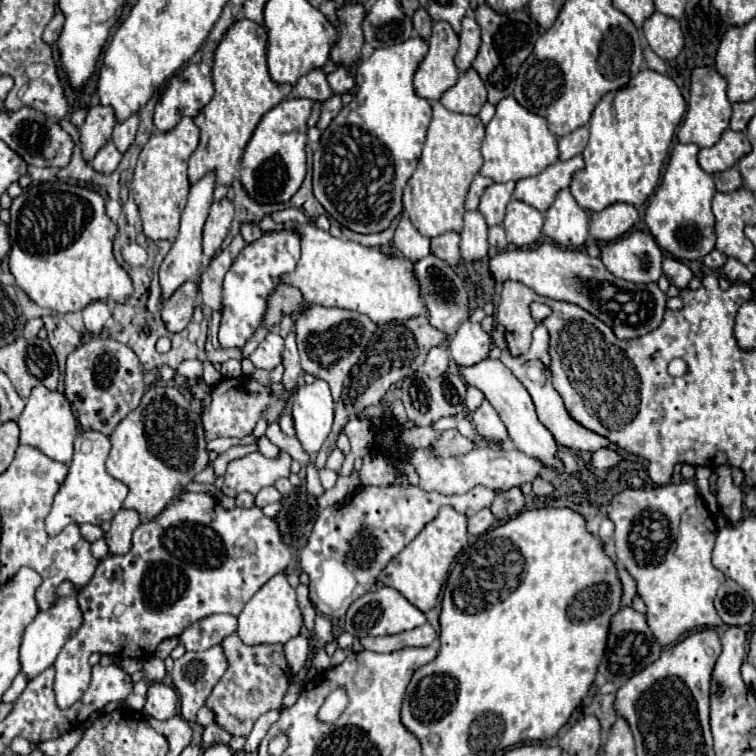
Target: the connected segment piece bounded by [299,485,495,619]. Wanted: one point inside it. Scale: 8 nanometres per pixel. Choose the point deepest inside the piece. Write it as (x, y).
(351, 541)

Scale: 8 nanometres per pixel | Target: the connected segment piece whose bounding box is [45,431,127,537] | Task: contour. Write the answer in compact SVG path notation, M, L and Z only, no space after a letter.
M83 431L75 439L75 453L73 453L73 461L69 465L67 479L61 485L61 489L57 491L53 509L45 519L45 529L47 529L49 537L55 537L57 533L63 531L63 527L67 527L71 523L101 525L103 521L111 521L113 515L121 509L121 503L127 497L127 487L105 471L105 461L107 461L109 449L111 449L109 437L105 437L97 431Z

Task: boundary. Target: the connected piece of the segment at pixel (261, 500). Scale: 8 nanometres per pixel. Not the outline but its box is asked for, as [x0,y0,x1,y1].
[255,485,281,507]

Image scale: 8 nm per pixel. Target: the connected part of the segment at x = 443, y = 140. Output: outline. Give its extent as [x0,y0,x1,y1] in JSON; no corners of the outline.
[403,101,485,239]

